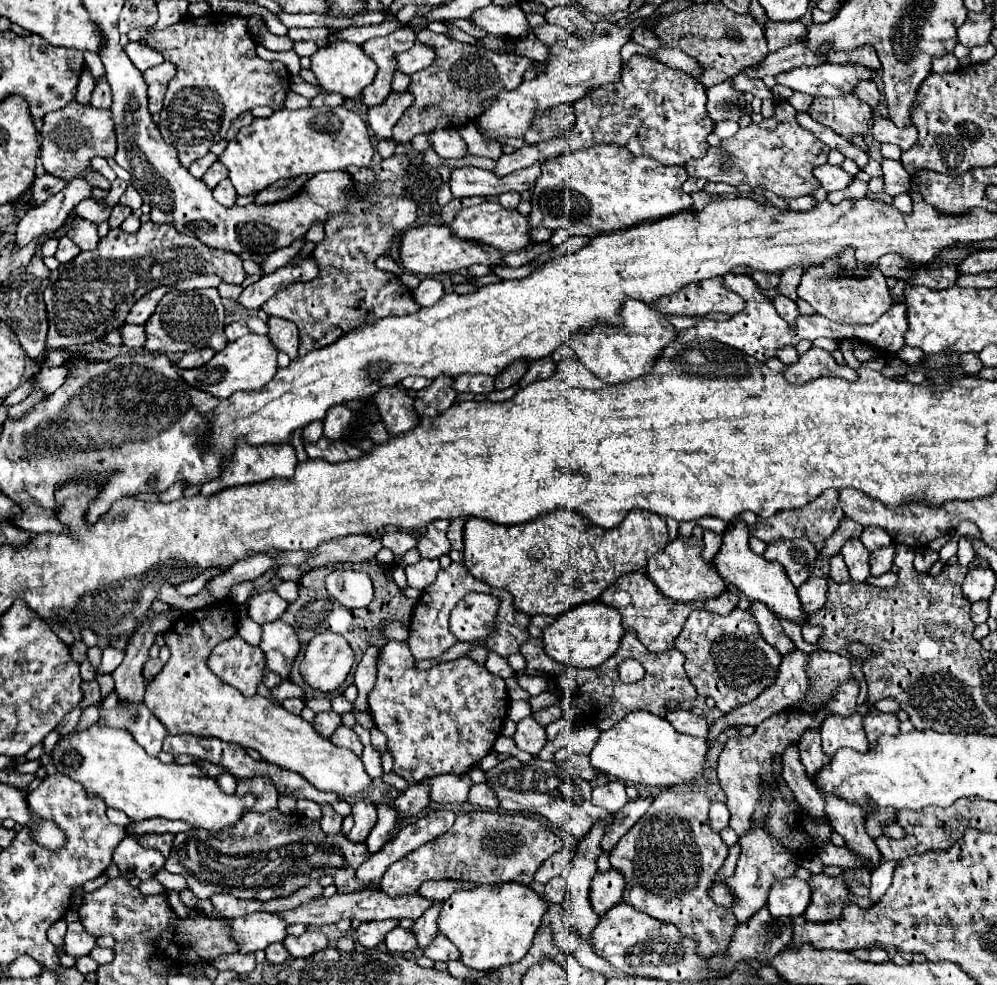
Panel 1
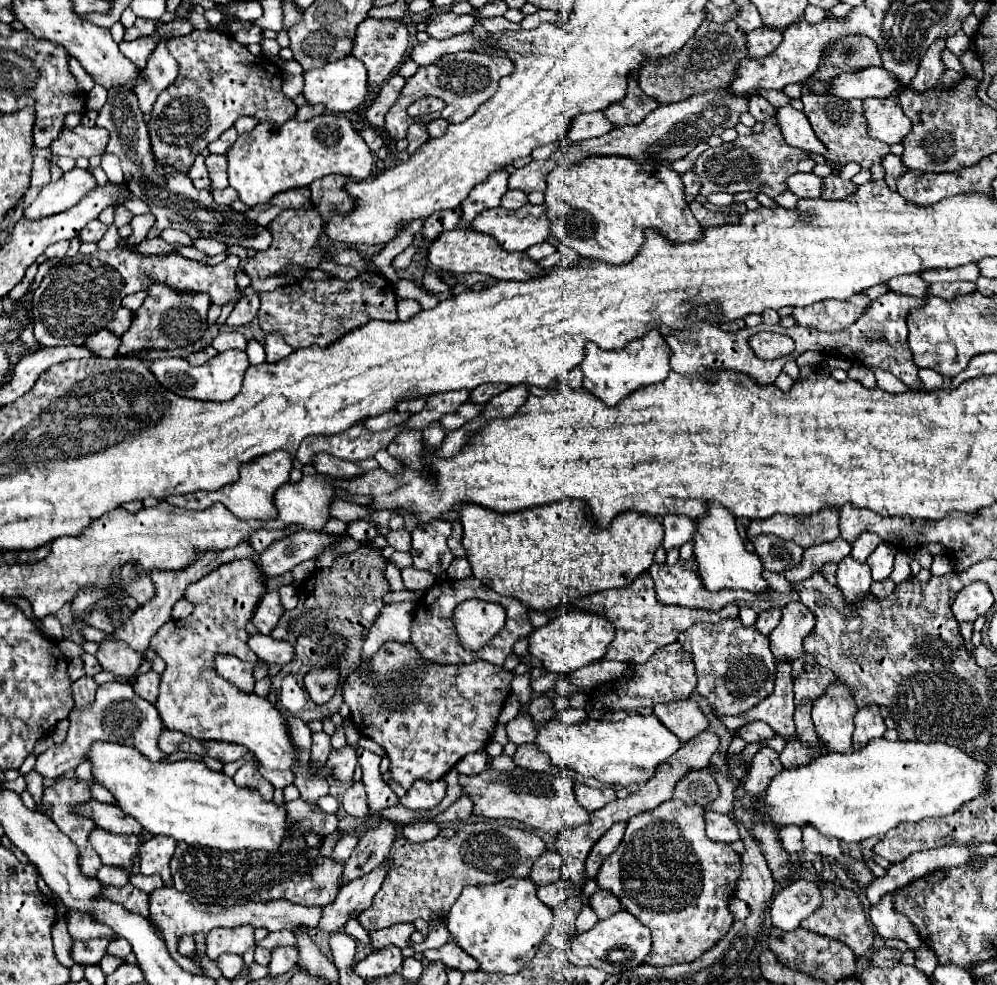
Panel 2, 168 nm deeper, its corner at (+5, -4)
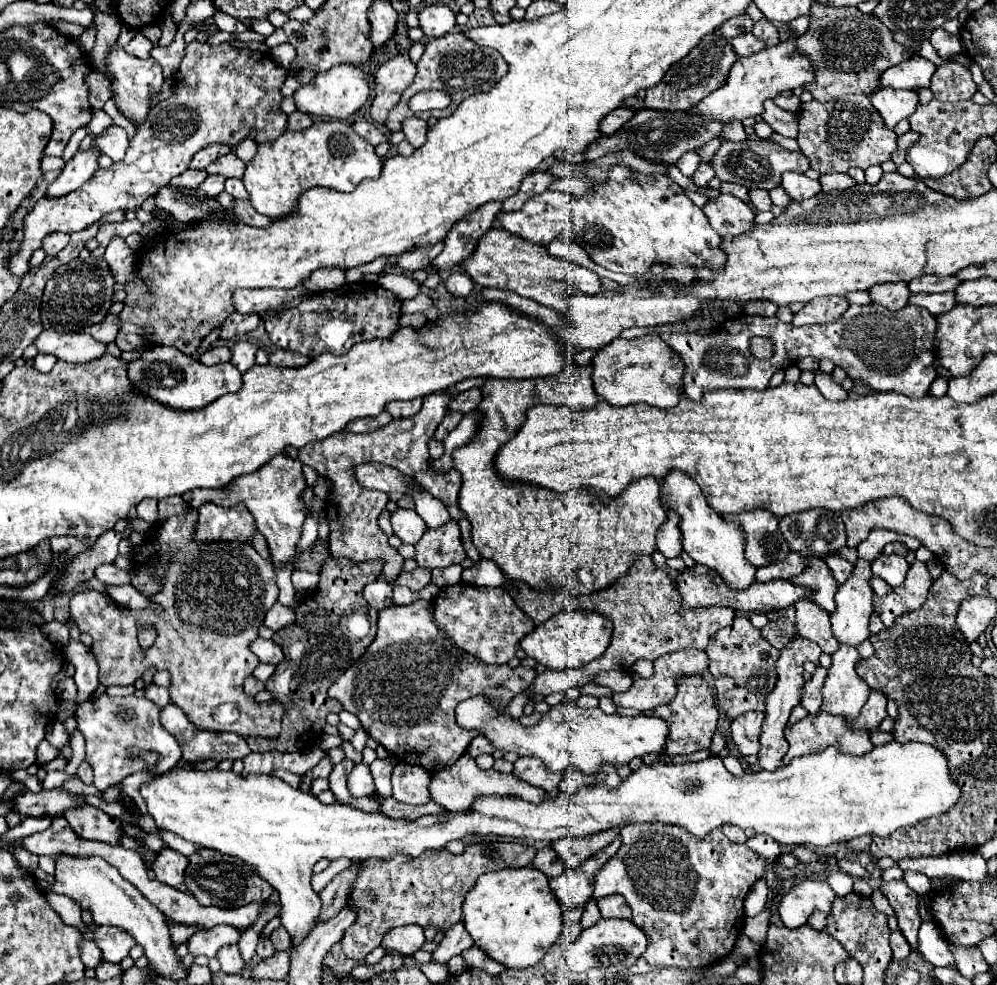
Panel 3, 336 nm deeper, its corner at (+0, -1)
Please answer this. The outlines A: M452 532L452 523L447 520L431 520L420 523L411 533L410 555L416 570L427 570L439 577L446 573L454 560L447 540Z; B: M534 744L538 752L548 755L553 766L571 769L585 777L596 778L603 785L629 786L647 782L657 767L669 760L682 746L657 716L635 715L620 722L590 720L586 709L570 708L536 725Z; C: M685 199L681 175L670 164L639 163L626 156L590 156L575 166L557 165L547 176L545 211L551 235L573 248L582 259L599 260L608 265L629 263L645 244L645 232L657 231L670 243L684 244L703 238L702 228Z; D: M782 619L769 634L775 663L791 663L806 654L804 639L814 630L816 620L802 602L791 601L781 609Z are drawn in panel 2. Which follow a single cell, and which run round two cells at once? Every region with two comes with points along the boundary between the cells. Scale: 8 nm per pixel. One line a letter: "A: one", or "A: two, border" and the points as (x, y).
A: one
B: two, border (554, 717), (564, 723), (577, 723), (586, 718), (588, 719)
C: one
D: one

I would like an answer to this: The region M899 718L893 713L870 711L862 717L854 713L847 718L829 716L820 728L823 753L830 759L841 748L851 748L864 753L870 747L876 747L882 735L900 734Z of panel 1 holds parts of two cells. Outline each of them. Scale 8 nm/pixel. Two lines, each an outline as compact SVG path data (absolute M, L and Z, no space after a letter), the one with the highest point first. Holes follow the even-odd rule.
M878 709L870 711L863 717L863 727L870 747L876 747L878 738L882 735L896 736L900 734L899 718L893 713L880 712Z
M854 713L847 718L829 716L820 728L823 753L830 759L841 748L851 748L864 753L870 750L863 727L863 717Z

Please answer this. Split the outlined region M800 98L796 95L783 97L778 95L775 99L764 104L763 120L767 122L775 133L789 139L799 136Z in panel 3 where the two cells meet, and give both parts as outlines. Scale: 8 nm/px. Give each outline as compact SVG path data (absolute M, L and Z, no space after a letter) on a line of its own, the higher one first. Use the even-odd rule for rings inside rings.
M778 95L775 99L772 99L773 103L784 111L790 111L792 113L800 112L800 106L802 105L800 98L796 95L791 97L783 97L783 95Z
M770 100L764 104L764 112L760 116L773 128L775 133L795 140L799 136L800 112L784 111Z

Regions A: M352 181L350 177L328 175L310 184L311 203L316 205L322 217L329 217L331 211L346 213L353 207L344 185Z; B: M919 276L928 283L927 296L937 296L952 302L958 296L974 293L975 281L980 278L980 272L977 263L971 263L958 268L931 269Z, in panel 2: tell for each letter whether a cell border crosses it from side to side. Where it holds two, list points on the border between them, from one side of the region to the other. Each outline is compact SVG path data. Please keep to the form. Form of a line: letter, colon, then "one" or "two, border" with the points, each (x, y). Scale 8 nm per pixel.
A: one
B: two, border (974, 282), (956, 280), (928, 284)

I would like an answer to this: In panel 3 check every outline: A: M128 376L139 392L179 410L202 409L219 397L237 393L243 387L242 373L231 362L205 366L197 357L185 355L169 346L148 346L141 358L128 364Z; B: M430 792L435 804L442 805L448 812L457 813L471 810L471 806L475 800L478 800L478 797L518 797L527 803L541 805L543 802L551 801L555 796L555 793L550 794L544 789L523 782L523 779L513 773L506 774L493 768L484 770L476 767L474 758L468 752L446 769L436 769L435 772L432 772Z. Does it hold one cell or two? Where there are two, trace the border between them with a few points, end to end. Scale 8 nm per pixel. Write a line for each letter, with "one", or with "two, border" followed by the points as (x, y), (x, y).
A: one
B: one

